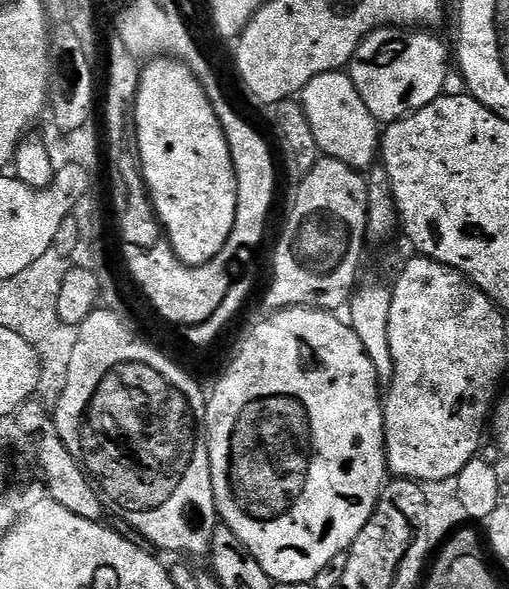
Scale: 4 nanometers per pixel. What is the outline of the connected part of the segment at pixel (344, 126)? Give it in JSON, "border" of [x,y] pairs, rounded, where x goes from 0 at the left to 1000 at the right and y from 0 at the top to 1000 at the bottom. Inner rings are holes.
{"border":[[[676,119],[619,131],[593,151],[587,173],[599,183],[603,205],[611,205],[611,226],[619,226],[623,255],[633,265],[674,273],[674,280],[695,287],[723,287],[743,275],[749,222],[741,200],[713,178],[713,165],[705,165]]]}

